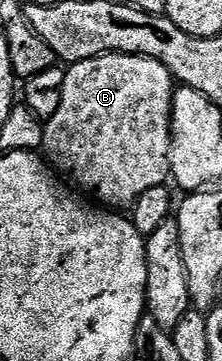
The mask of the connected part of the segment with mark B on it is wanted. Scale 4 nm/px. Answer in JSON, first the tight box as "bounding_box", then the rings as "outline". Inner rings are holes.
{"bounding_box":[41,53,176,207],"outline":[[[104,53],[100,57],[75,61],[66,69],[64,96],[60,99],[60,107],[56,110],[56,115],[52,115],[50,120],[45,122],[41,152],[44,154],[45,160],[59,174],[65,175],[75,186],[78,184],[80,188],[87,189],[95,197],[95,199],[93,198],[95,202],[106,207],[133,206],[134,201],[140,199],[140,195],[144,195],[144,191],[167,184],[170,177],[170,152],[172,151],[170,116],[174,111],[175,90],[176,82],[174,76],[168,71],[168,67],[164,67],[164,63],[151,57],[142,57],[139,53]]]}

